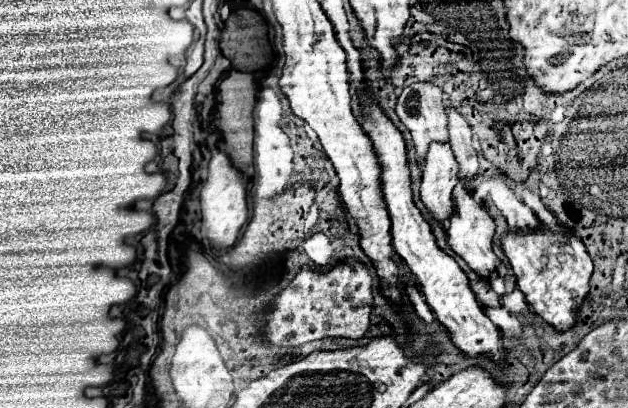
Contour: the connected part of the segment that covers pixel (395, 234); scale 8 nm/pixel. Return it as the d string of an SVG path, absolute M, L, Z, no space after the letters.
M362 79L362 93L356 97L356 111L362 119L362 129L370 137L374 145L374 153L380 165L380 189L386 201L386 209L392 221L390 233L392 233L392 245L394 251L406 261L416 281L422 285L422 291L426 295L426 303L436 313L438 321L450 331L454 345L464 351L466 355L488 355L494 361L502 361L504 347L500 345L498 327L492 325L492 321L482 313L474 293L470 291L466 273L458 267L454 257L444 253L434 237L432 225L424 219L420 209L414 205L412 199L412 181L410 181L410 163L408 163L408 151L404 135L396 129L396 125L388 119L386 111L376 101L370 83Z

